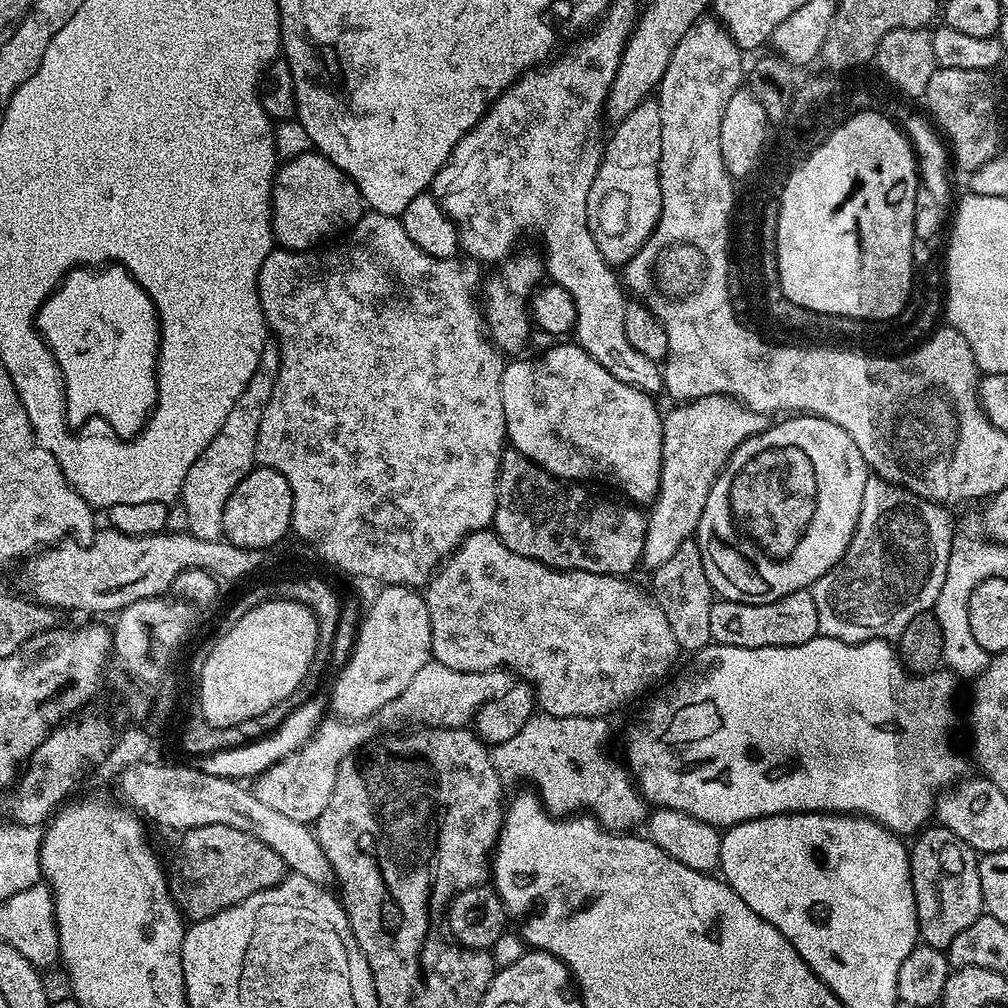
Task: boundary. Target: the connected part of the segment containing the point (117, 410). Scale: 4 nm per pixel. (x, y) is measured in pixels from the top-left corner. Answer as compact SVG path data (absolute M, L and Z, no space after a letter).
M104 256L104 260L76 260L76 264L68 264L60 276L56 276L56 284L44 292L40 304L36 304L36 312L32 312L32 336L40 340L40 348L52 356L52 364L56 364L59 376L62 378L60 384L60 397L66 402L64 417L68 427L73 430L83 429L83 424L87 420L92 420L97 416L100 420L108 423L107 431L113 437L121 440L144 440L148 436L148 428L152 424L148 420L152 412L160 412L160 384L156 381L156 375L160 373L160 347L164 344L164 312L160 312L160 304L156 304L156 296L148 292L148 284L120 260L120 256Z

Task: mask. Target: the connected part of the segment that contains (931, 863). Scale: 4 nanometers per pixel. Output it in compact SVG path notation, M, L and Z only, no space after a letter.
M939 826L925 827L913 840L916 841L910 844L908 865L912 871L920 940L932 948L946 950L984 912L978 854L958 834L950 834L950 830Z

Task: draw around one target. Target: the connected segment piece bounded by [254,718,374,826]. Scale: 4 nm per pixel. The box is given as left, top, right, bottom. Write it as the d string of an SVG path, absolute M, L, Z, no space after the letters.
M341 718L321 720L313 736L298 750L294 750L294 754L286 754L286 758L274 762L274 766L255 777L256 796L295 822L315 825L316 819L330 802L330 794L334 794L338 766L342 766L346 757L360 751L366 742L373 739L374 733L370 725L372 724L368 722L349 722Z

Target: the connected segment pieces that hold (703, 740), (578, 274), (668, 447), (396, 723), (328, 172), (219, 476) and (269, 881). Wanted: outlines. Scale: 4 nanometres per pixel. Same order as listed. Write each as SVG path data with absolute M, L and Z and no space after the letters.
M821 635L810 642L802 642L802 646L785 648L743 648L713 642L701 652L695 653L689 659L692 661L689 662L684 676L673 675L629 726L628 733L624 736L625 758L623 757L627 771L649 805L690 814L721 830L727 830L747 820L777 816L783 812L839 812L868 816L897 834L919 833L933 815L938 793L955 785L965 775L964 760L952 745L958 680L948 670L910 674L901 662L897 649L888 644L891 643L884 638L848 644L844 640Z
M587 230L568 232L564 236L564 252L556 256L556 269L550 276L551 283L561 284L574 298L576 310L575 343L579 344L602 370L614 374L618 382L640 388L649 394L659 393L664 387L664 373L655 360L638 354L626 338L626 292L622 280L614 273L613 265L607 264Z
M703 396L672 407L676 408L665 411L662 416L662 474L658 494L647 513L648 529L642 564L648 570L662 566L662 562L667 562L678 546L682 546L682 542L695 537L716 476L742 442L757 436L770 424L765 413L750 410L731 396Z
M434 659L418 670L410 684L388 705L381 708L378 720L384 730L404 730L409 726L425 728L462 728L475 717L477 709L492 697L511 687L509 673L503 669L480 672L450 670Z
M303 152L277 167L276 178L272 181L272 234L279 247L287 248L289 252L315 249L323 245L320 243L327 236L351 229L365 211L358 186L319 152Z
M275 342L265 344L262 358L258 362L258 370L254 370L254 378L246 382L246 390L234 402L234 410L226 414L226 422L222 422L222 430L198 454L194 466L184 477L184 490L182 501L186 506L189 526L187 531L199 540L219 540L224 535L222 526L222 510L226 510L226 498L246 478L256 464L256 435L262 418L262 410L274 390L276 375L280 369L280 348Z
M210 824L198 825L183 833L180 840L180 853L172 860L172 869L167 869L168 892L181 913L189 921L205 920L262 890L279 884L286 875L283 859L266 845L258 841L250 833L239 832L228 825Z

